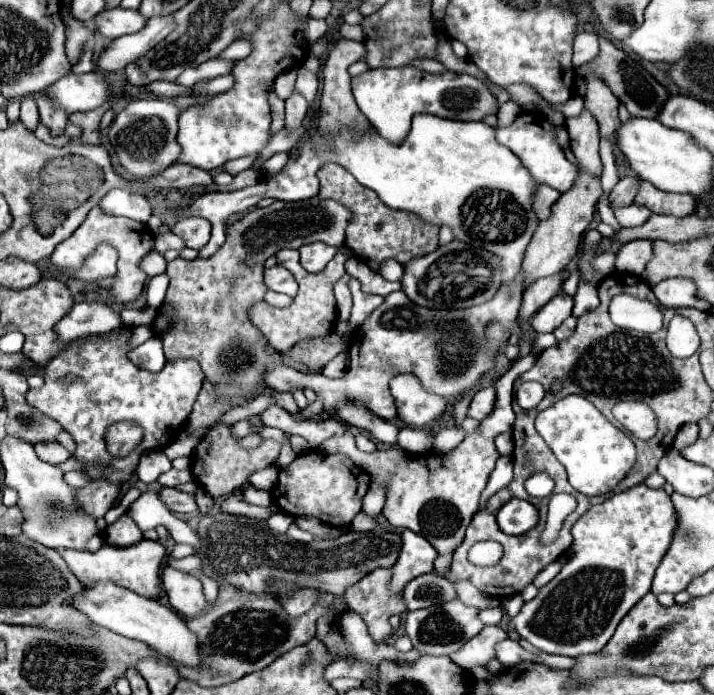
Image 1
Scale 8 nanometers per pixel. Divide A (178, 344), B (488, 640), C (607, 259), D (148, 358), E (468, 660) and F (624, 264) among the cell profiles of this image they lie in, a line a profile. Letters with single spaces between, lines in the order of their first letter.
A
B E
C
D
F

